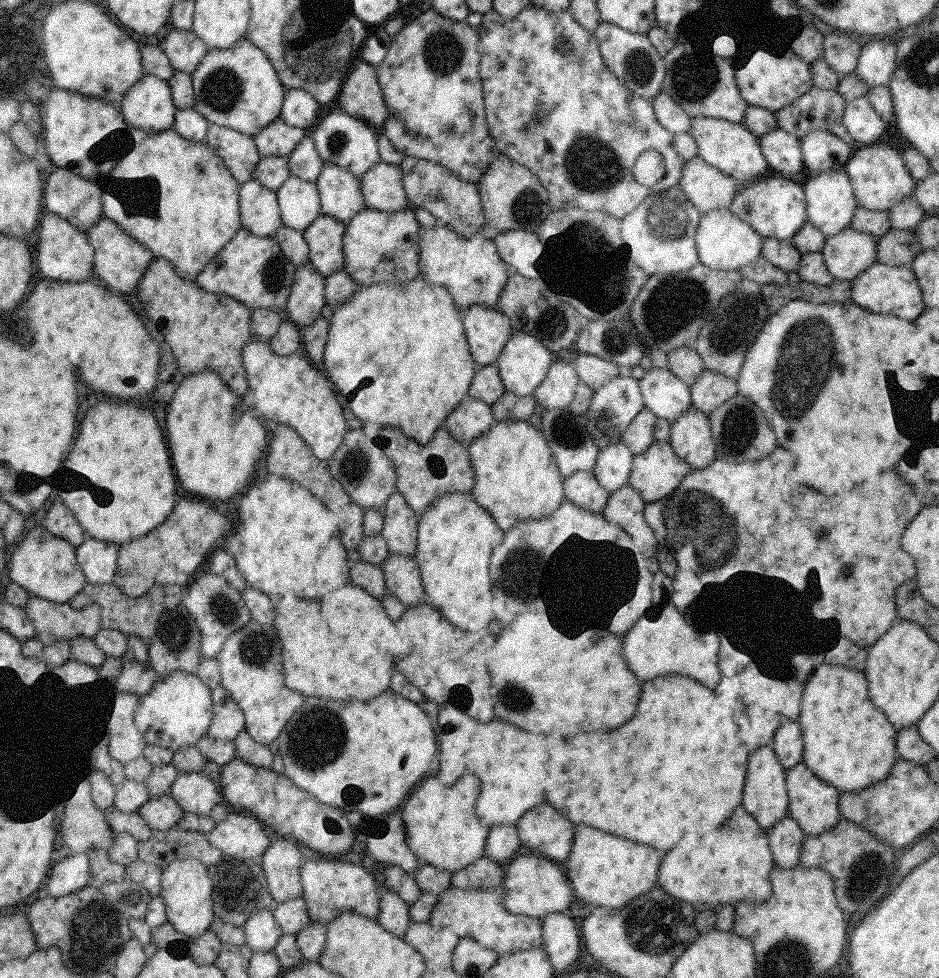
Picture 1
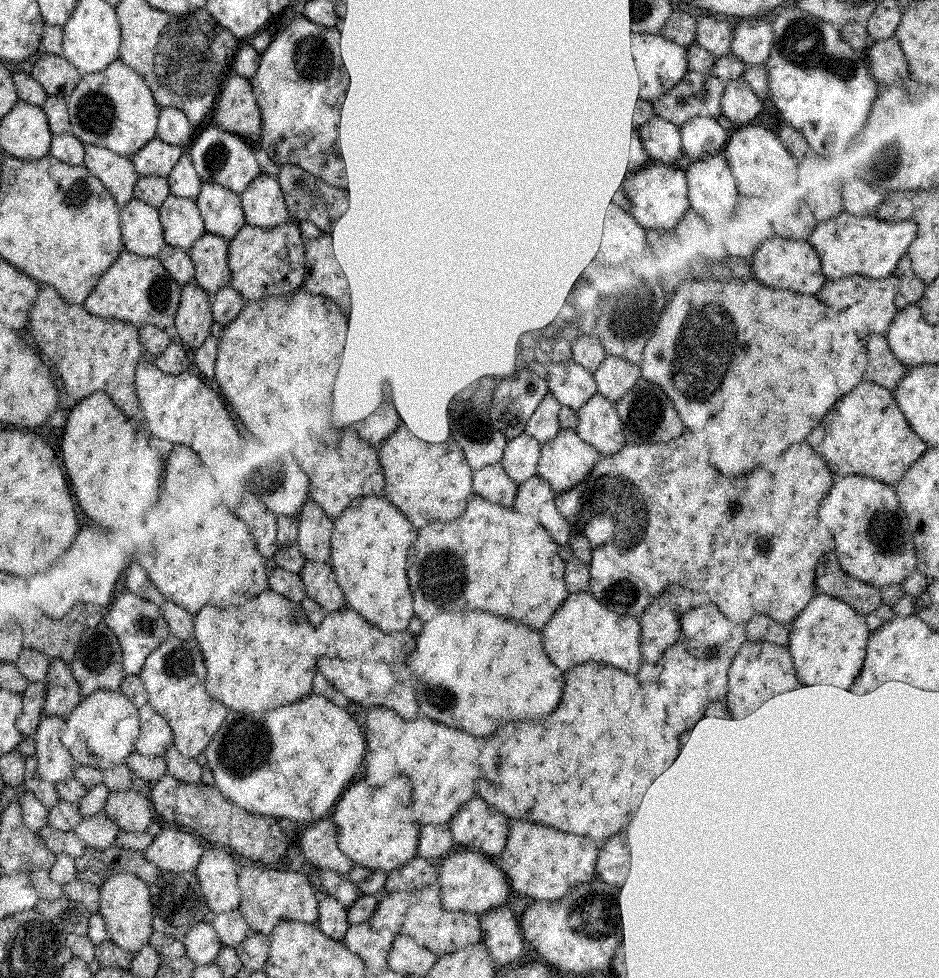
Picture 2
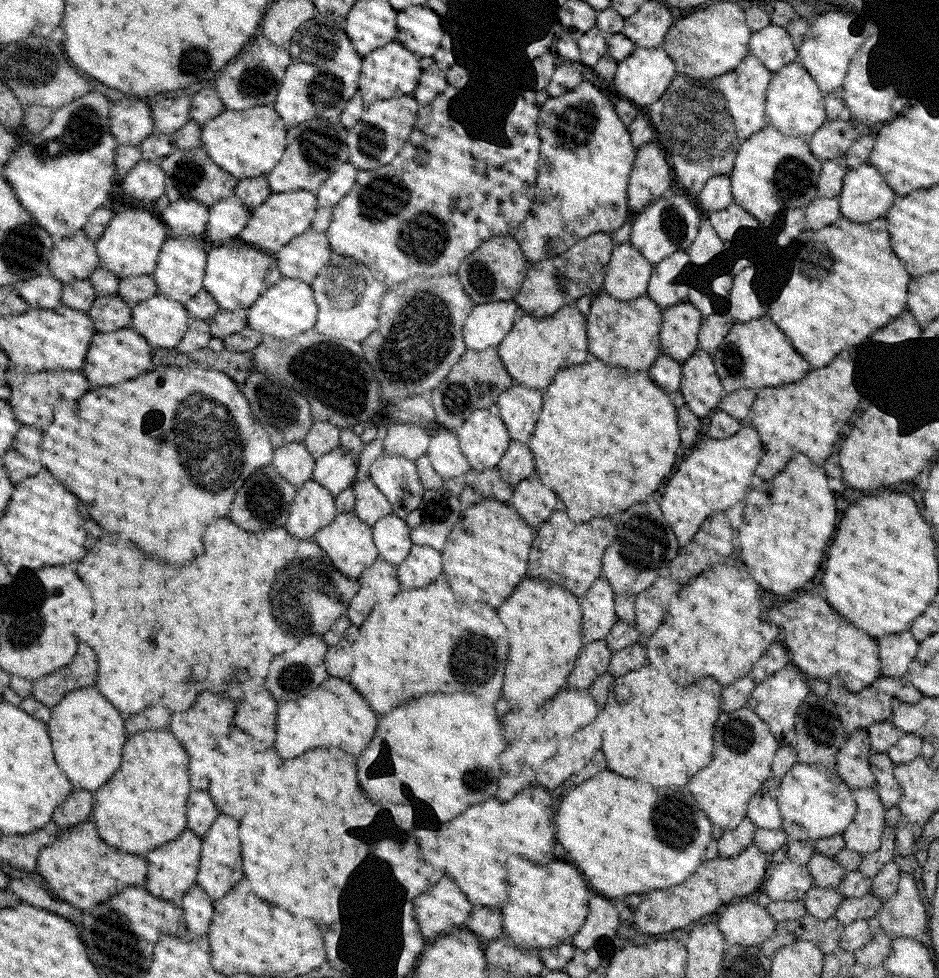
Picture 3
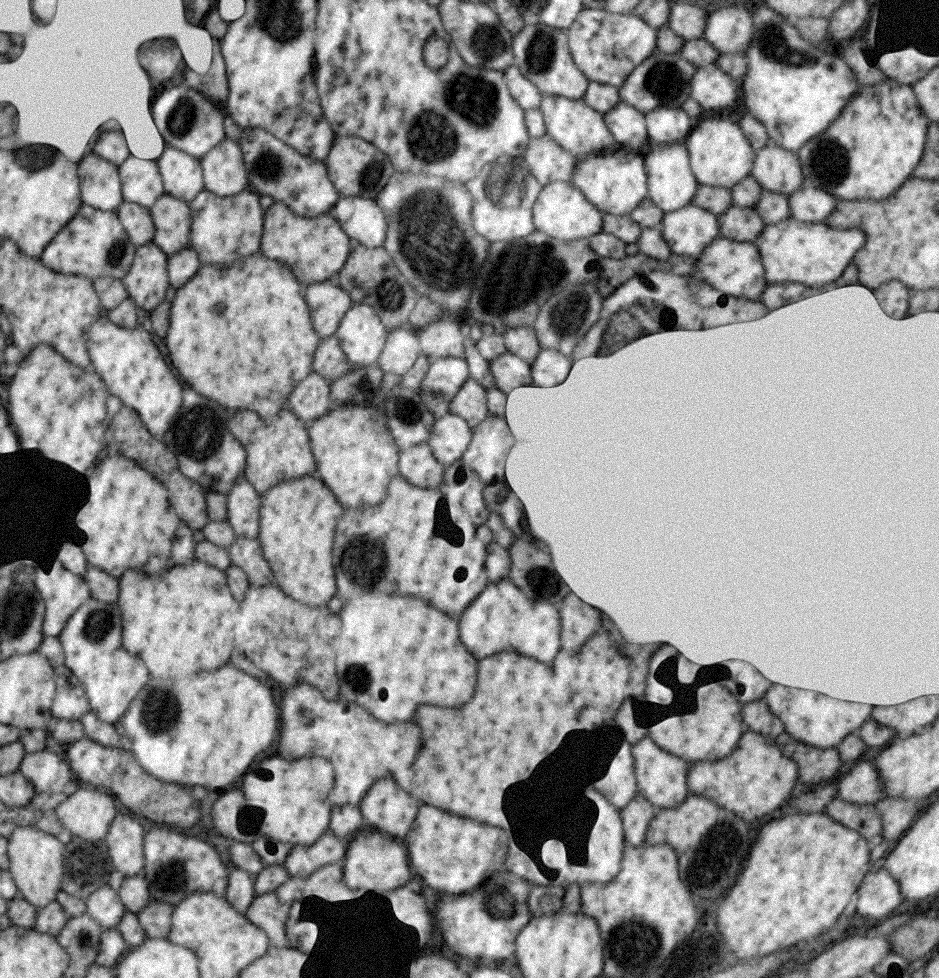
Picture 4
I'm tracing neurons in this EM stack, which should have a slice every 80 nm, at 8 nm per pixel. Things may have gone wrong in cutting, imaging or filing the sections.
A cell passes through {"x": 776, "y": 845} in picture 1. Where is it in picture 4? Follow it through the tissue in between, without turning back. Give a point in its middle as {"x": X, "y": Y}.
{"x": 636, "y": 816}

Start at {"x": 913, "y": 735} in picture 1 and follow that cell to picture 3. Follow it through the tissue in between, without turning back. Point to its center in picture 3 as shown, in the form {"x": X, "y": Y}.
{"x": 78, "y": 809}

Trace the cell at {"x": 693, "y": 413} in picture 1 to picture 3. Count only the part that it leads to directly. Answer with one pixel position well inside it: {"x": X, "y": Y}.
{"x": 313, "y": 506}

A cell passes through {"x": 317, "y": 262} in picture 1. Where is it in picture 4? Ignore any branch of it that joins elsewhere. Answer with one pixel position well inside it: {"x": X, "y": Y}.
{"x": 173, "y": 219}

